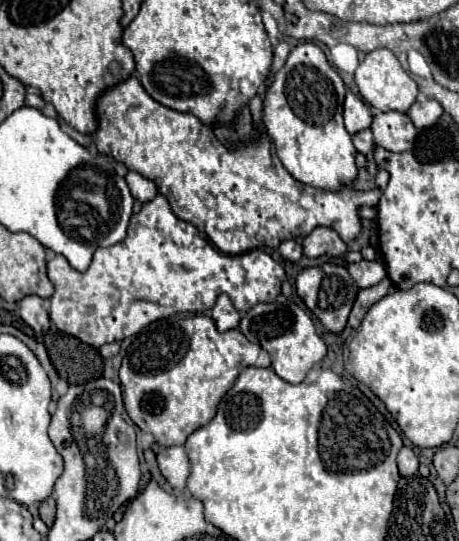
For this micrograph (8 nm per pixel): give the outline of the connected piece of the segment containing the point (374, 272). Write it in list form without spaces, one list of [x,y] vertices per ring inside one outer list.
[[[361,260],[357,264],[349,264],[347,270],[359,288],[375,286],[377,282],[381,282],[387,276],[387,270],[379,260]]]

